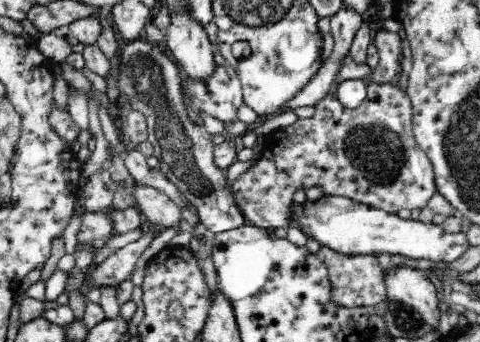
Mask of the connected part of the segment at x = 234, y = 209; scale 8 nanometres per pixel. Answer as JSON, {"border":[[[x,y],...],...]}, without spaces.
{"border":[[[145,37],[128,41],[119,55],[117,89],[121,104],[129,103],[131,111],[139,111],[145,116],[149,132],[148,141],[153,145],[152,155],[159,160],[159,170],[183,193],[188,203],[197,208],[199,221],[213,233],[221,233],[246,225],[248,221],[235,202],[225,171],[214,164],[213,136],[204,129],[198,118],[190,117],[188,114],[188,109],[192,107],[192,104],[184,91],[181,71],[177,63],[167,57],[164,48],[152,45]]]}

